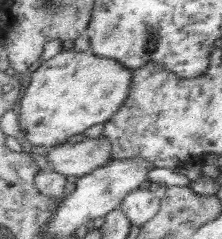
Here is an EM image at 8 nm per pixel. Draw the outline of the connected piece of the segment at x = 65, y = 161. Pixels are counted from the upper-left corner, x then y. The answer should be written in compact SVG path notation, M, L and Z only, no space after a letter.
M103 133L99 138L81 142L65 142L47 150L49 169L61 175L83 177L104 166L112 157L111 140Z

